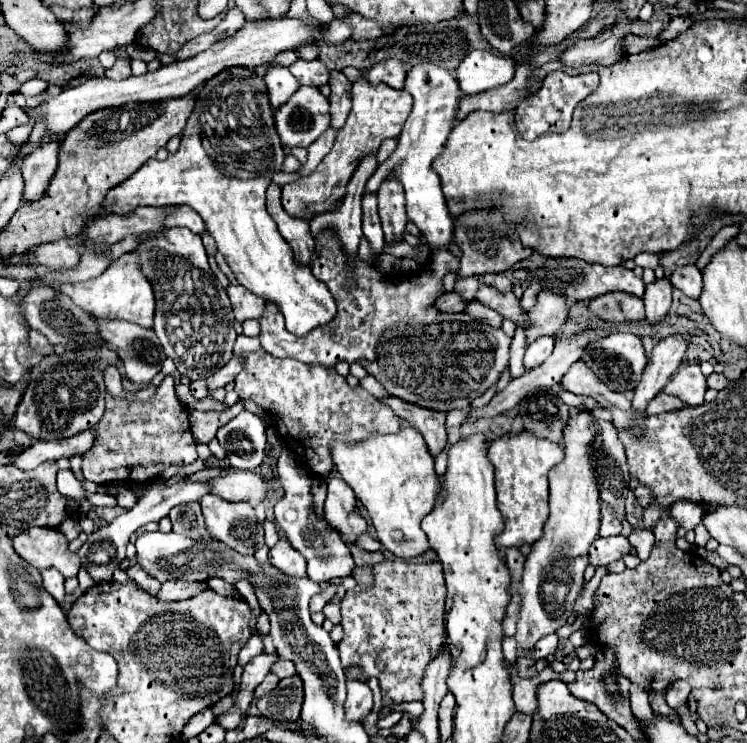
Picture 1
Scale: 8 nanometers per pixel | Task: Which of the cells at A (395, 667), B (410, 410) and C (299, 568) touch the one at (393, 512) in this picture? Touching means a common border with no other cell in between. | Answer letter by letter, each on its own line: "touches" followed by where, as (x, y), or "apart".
A: touches (396, 557)
B: touches (423, 439)
C: apart

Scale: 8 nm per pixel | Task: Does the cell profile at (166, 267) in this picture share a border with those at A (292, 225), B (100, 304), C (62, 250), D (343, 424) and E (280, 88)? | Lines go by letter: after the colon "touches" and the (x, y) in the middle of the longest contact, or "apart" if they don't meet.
A: apart
B: touches (149, 283)
C: apart
D: touches (234, 343)
E: apart

